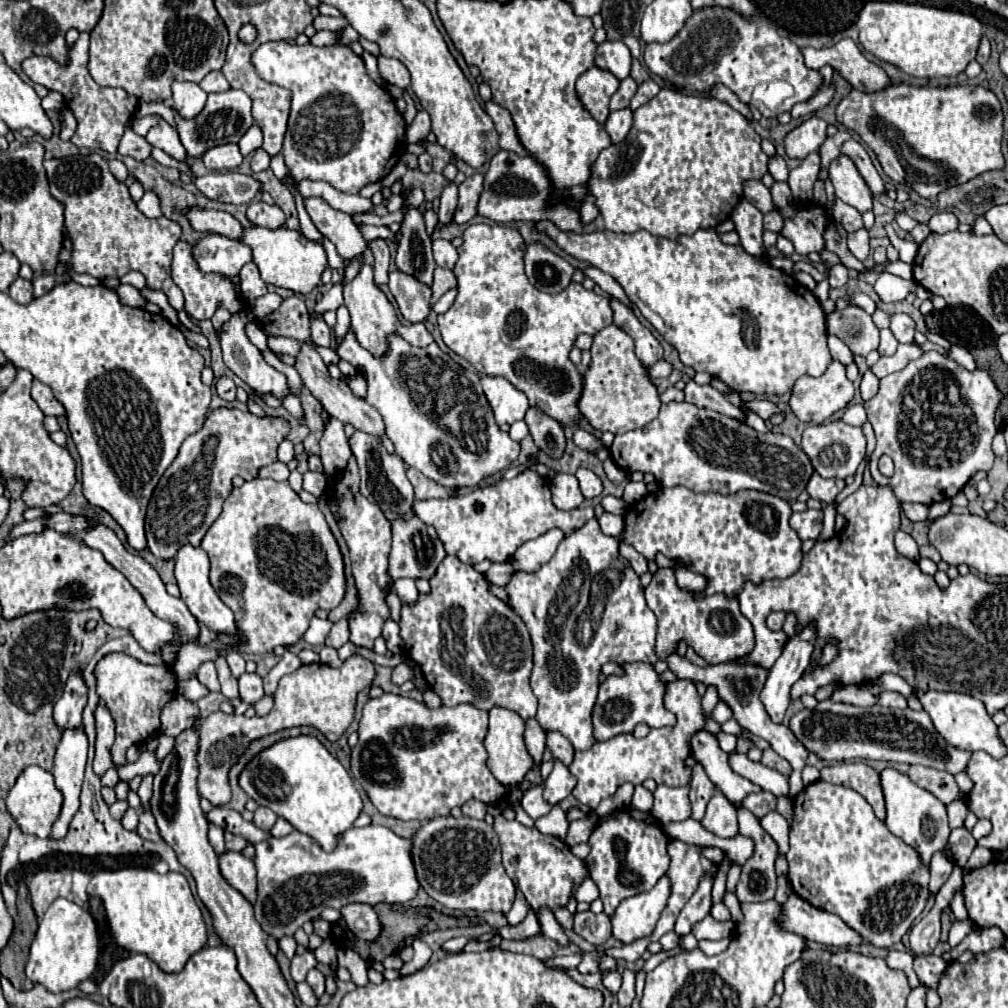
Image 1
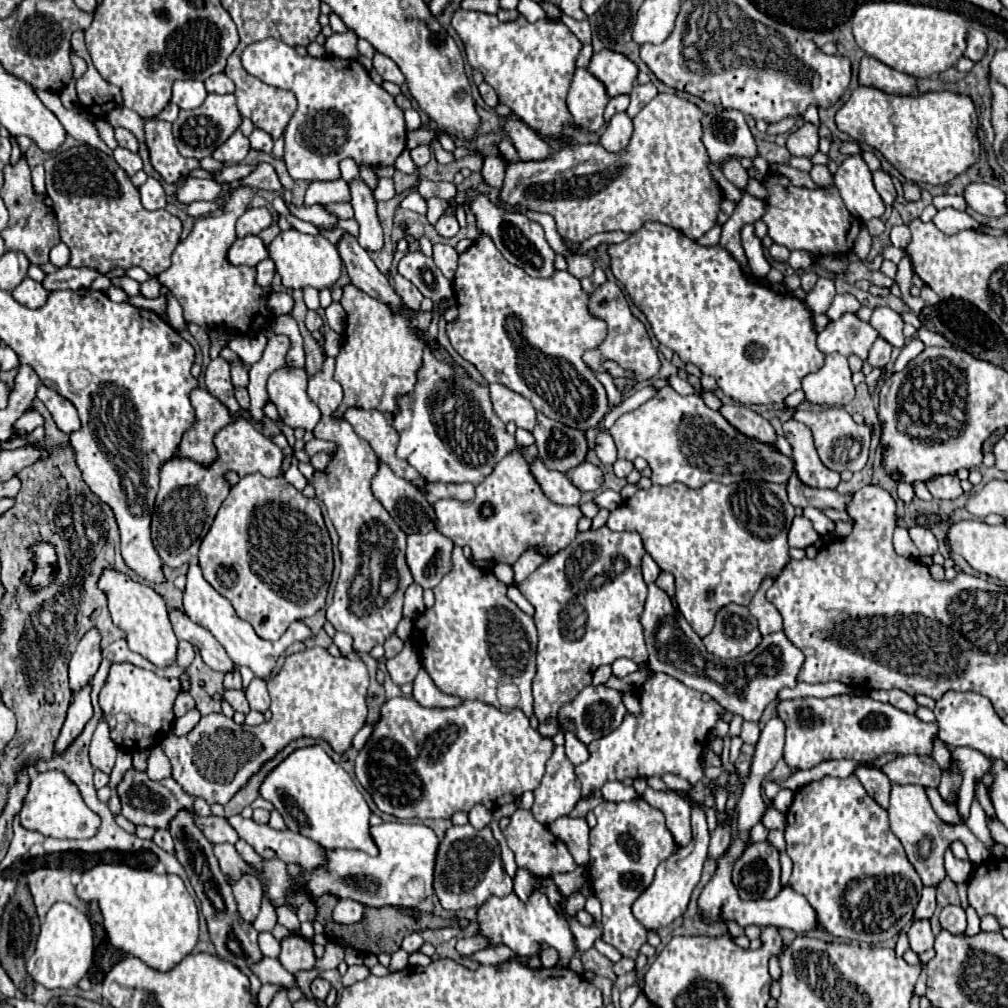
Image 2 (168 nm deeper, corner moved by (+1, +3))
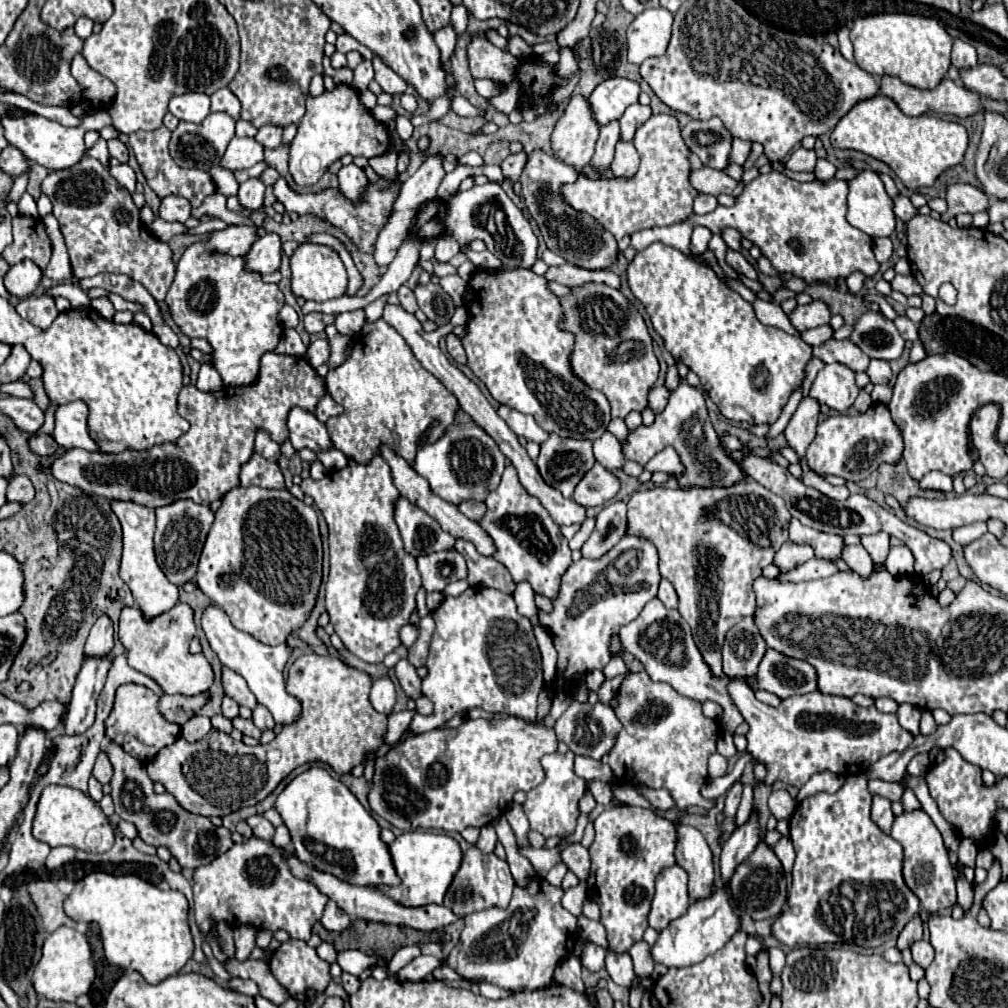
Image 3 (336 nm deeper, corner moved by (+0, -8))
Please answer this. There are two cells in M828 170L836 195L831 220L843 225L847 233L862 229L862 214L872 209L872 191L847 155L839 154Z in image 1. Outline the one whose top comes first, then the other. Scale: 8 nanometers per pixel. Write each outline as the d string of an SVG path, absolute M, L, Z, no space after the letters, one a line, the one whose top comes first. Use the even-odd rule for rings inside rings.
M839 154L828 165L828 170L836 198L862 214L872 209L872 191L847 155Z
M835 198L831 220L835 220L843 225L847 233L856 232L864 227L862 213L859 213L855 207L850 207L839 198Z

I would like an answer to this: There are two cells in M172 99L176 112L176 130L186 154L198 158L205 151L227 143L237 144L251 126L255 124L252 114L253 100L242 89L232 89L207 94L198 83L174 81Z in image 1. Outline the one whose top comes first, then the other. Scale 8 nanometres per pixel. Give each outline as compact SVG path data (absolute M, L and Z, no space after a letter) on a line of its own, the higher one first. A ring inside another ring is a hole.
M174 81L172 84L174 110L181 118L196 119L205 108L208 94L198 83L190 81Z
M230 88L227 91L209 93L205 108L196 119L186 120L176 114L178 138L182 147L185 147L186 154L198 158L213 147L227 143L237 144L245 132L255 124L252 104L253 100L245 91Z

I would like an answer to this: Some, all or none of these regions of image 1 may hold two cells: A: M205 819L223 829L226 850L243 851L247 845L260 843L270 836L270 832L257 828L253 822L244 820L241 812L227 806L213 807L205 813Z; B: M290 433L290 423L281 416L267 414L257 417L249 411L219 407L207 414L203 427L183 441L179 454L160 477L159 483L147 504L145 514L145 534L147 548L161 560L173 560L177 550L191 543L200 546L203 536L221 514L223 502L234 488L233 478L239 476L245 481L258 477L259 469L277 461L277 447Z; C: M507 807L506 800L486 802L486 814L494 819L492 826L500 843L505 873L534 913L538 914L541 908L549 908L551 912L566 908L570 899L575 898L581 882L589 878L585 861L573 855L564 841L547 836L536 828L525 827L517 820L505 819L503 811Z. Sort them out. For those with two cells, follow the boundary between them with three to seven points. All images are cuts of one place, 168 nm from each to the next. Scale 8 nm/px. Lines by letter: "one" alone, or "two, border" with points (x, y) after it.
A: two, border (224, 832), (240, 834), (250, 843)
B: one
C: one

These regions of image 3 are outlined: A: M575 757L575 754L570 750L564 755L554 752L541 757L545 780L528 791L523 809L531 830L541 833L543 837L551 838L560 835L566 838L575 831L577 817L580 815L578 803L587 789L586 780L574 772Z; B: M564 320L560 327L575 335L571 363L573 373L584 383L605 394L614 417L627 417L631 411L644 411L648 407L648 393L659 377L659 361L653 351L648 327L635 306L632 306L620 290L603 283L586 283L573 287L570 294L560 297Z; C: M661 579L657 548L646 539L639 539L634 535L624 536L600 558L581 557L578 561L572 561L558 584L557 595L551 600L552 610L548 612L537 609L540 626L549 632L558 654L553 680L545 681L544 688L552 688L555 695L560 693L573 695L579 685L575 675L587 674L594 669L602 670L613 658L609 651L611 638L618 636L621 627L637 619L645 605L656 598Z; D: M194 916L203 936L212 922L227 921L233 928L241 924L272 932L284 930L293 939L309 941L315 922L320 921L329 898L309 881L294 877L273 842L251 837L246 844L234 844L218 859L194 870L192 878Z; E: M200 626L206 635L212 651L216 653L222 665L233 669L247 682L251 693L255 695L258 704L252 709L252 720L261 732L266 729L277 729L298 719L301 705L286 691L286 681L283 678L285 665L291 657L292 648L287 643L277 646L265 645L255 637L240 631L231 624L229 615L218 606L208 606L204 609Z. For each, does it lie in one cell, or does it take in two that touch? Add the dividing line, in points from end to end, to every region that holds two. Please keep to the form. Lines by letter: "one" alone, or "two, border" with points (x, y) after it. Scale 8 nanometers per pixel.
A: one
B: one
C: one
D: one
E: two, border (258, 704), (262, 704), (269, 711), (277, 726)

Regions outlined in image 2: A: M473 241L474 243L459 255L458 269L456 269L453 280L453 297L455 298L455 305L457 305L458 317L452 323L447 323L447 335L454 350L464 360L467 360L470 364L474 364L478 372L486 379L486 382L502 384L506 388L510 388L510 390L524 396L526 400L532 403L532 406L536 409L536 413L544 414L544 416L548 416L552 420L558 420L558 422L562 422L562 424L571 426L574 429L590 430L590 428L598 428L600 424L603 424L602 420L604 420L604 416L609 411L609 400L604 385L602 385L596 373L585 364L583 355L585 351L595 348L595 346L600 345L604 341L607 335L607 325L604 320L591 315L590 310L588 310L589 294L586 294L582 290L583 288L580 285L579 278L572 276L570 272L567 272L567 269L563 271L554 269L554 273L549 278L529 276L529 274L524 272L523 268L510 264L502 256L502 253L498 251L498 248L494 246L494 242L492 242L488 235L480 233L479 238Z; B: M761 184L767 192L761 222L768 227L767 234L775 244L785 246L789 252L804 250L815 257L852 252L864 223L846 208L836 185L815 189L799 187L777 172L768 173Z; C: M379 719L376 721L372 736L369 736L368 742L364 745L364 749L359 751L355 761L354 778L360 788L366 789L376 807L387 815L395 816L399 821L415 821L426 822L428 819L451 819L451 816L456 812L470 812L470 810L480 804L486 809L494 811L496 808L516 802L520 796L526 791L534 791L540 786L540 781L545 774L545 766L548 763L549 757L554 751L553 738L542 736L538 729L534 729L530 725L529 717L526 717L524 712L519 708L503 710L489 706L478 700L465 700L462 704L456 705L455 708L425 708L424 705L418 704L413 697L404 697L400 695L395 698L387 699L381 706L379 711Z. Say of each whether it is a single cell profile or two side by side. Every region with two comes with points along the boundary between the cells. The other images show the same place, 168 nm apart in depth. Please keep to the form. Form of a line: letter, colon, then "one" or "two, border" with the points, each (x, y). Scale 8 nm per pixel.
A: one
B: one
C: one

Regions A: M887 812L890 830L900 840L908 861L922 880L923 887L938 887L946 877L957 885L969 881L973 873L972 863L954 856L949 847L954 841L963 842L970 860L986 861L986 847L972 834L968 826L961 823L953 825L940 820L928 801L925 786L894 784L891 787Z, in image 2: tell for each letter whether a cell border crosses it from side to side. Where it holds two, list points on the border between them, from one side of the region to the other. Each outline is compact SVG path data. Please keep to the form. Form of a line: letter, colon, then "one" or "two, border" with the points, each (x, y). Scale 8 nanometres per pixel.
A: two, border (948, 846), (943, 855), (943, 866), (947, 876)

